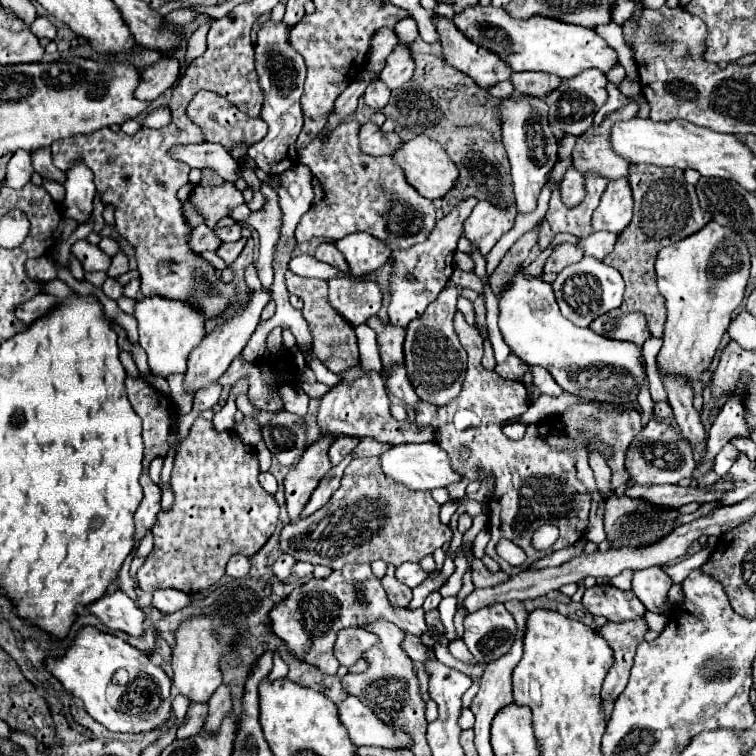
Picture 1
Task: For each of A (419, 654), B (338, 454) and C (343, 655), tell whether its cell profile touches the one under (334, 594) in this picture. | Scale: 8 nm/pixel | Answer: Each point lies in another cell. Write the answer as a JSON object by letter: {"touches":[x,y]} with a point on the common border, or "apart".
{"A":{"touches":[412,633]},"B":"apart","C":{"touches":[335,641]}}

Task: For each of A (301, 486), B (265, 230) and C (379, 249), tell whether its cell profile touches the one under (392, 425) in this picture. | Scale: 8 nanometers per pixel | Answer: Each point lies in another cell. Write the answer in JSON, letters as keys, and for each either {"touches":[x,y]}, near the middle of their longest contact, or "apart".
{"A":{"touches":[327,436]},"B":"apart","C":"apart"}

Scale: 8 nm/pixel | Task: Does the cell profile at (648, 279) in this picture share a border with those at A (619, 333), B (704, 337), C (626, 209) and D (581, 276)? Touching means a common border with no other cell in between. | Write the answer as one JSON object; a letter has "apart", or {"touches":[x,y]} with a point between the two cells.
{"A":{"touches":[643,314]},"B":{"touches":[656,274]},"C":{"touches":[633,204]},"D":{"touches":[621,276]}}

